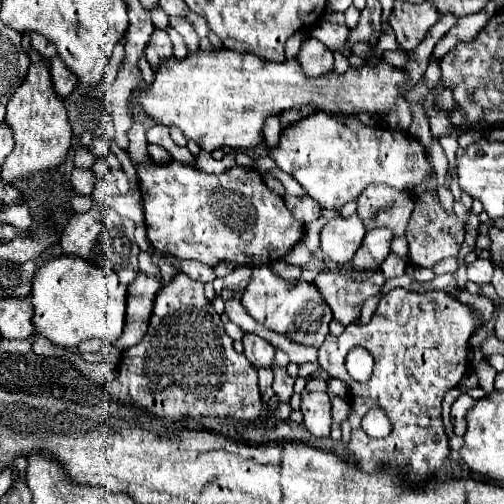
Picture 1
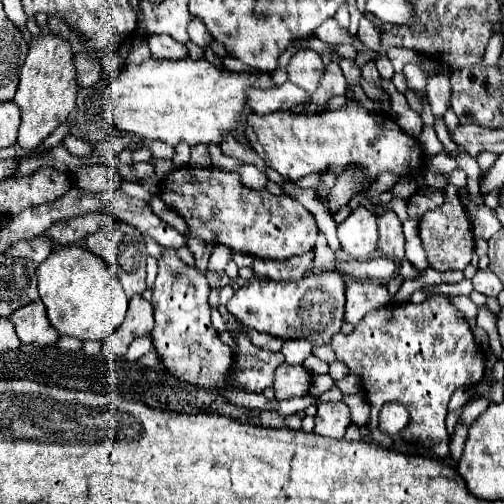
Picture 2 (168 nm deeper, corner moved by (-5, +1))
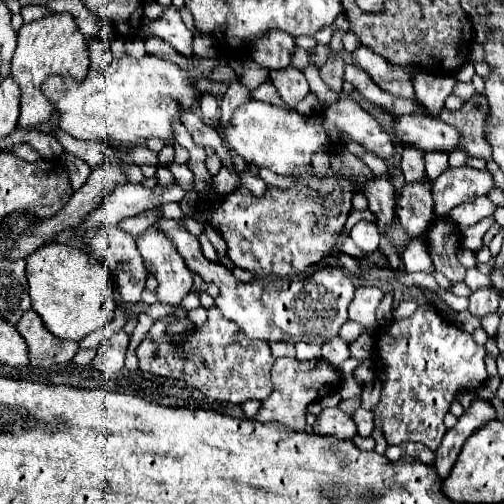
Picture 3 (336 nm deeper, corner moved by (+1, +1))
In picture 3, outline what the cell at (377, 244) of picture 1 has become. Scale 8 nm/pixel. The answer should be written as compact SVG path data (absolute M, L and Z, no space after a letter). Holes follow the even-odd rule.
M376 177L372 183L366 185L366 197L368 197L368 209L376 217L376 227L380 233L384 233L394 221L394 185L386 177Z

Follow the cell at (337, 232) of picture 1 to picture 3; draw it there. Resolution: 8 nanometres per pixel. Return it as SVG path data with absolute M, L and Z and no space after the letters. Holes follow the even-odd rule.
M358 221L352 231L350 231L350 237L352 241L364 251L364 253L374 253L378 249L378 243L380 243L380 235L378 235L378 229L374 227L372 221Z

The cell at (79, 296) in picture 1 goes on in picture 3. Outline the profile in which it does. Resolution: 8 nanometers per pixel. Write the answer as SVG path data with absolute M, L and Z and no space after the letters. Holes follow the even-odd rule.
M48 243L26 257L26 273L32 309L42 317L52 335L79 342L114 319L116 301L110 269L94 255L64 243Z

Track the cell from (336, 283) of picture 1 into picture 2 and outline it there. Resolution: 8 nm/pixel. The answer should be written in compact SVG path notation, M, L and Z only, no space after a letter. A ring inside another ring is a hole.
M348 281L346 285L346 321L356 325L368 311L386 307L392 297L382 281Z

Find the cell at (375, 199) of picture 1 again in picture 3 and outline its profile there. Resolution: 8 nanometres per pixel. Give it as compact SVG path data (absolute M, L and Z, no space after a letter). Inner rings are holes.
M450 167L432 183L434 215L444 217L452 207L468 201L476 195L486 195L494 187L490 171L478 171L474 167Z

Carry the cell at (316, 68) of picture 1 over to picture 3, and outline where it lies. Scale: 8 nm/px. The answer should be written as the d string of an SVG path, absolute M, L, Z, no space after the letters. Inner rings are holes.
M292 65L278 69L278 71L270 71L270 79L272 79L272 85L276 87L276 91L280 93L280 97L290 107L296 107L296 103L302 101L310 93L304 71L296 69Z

